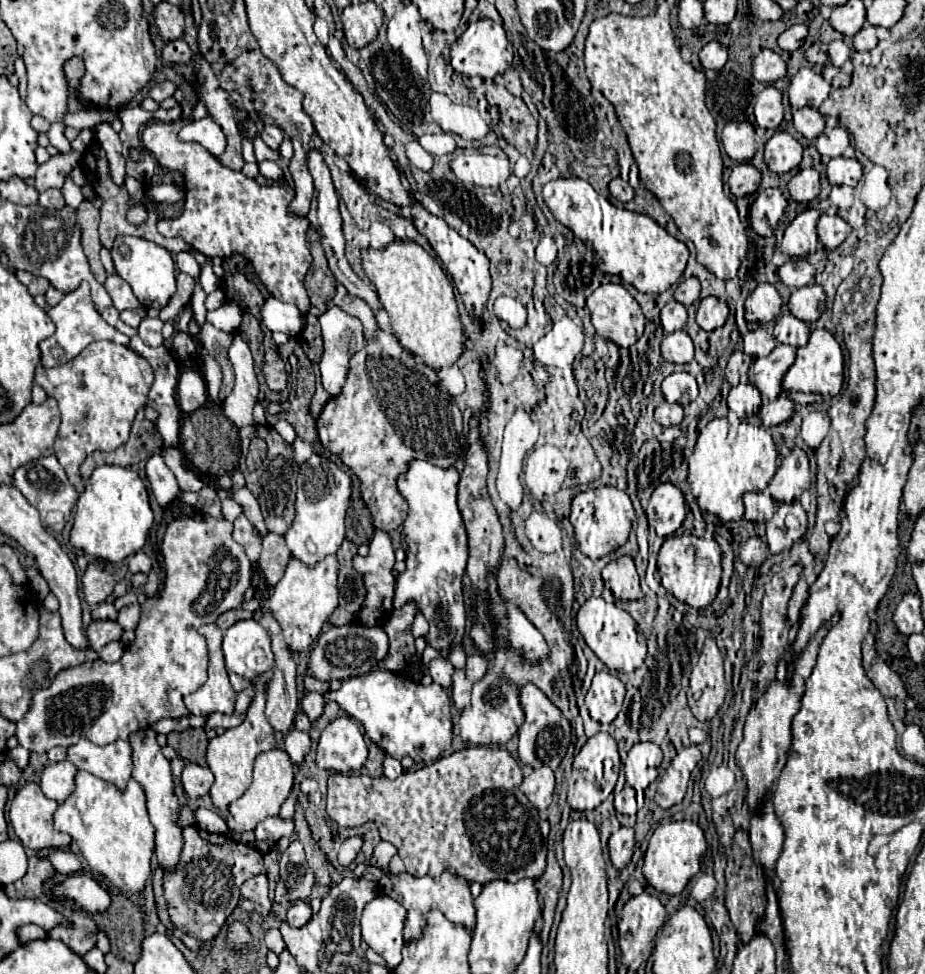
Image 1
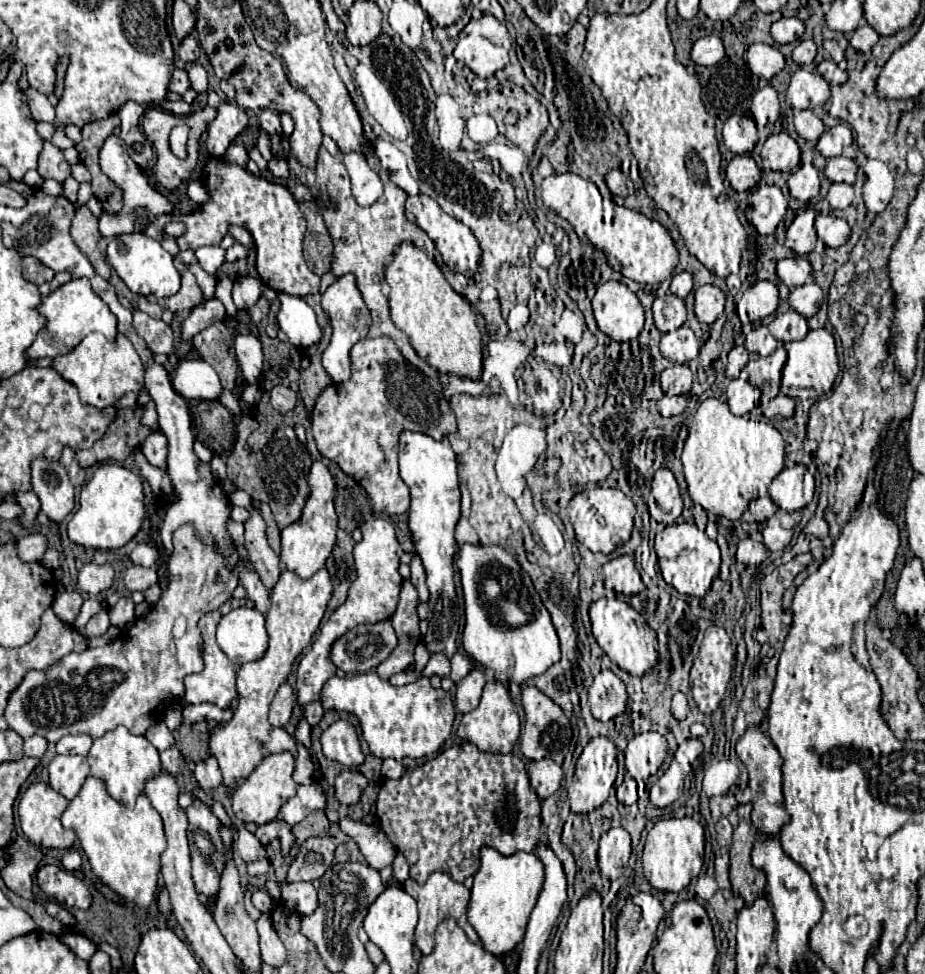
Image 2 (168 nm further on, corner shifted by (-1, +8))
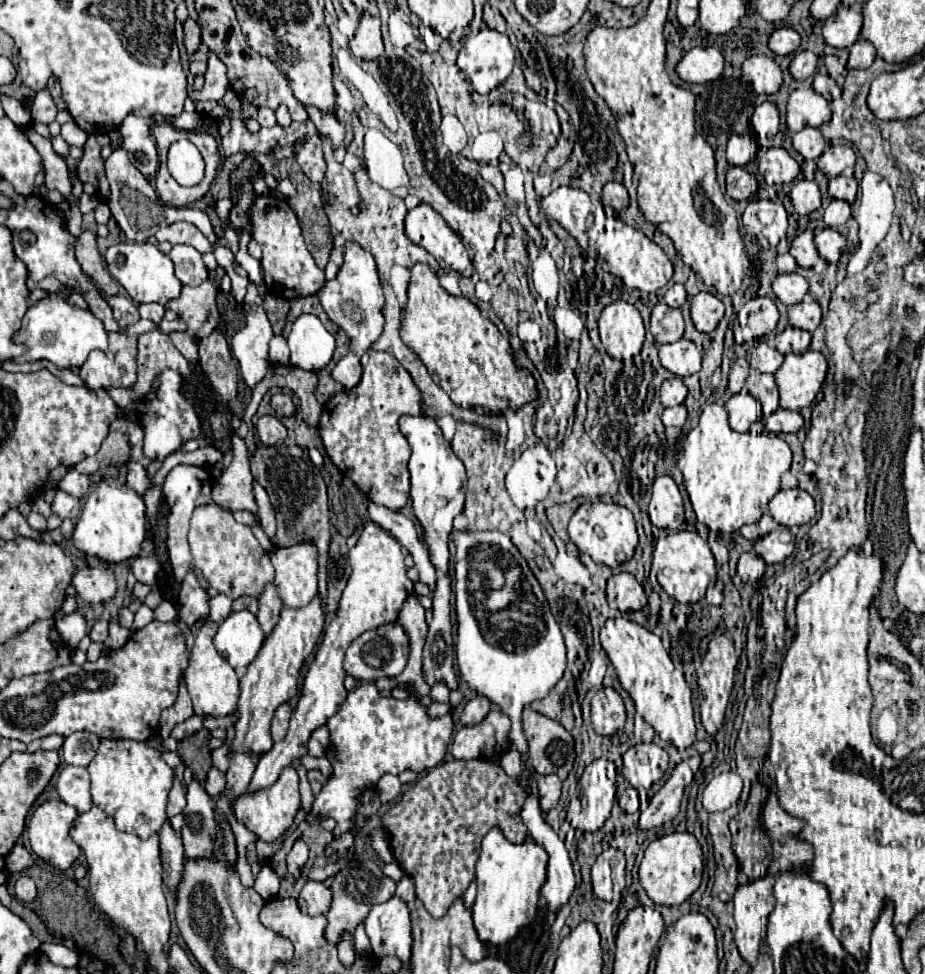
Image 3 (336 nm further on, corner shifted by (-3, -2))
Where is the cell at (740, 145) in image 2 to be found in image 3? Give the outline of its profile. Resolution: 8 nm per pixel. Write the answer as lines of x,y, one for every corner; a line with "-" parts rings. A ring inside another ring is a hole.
734,134
728,140
726,156
728,156
728,162
732,166
746,166
756,156
756,142
750,136

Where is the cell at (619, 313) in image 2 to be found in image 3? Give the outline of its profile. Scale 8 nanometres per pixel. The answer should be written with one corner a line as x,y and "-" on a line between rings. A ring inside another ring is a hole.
616,300
608,304
598,320
600,338
606,352
618,360
632,360
644,342
644,322
636,306

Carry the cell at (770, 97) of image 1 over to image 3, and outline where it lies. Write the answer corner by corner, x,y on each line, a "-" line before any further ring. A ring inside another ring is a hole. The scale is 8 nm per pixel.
762,102
760,106
756,106
752,118
750,118
750,124
756,132
756,142
758,142
758,148
764,152
772,146
772,138
776,136
778,132
778,110
776,110
776,104
774,102

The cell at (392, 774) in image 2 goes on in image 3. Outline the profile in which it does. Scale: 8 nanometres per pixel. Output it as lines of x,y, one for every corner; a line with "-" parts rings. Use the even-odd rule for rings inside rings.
384,774
380,778
380,782
376,784
376,790
378,790
378,796
380,796
382,804
390,804
390,802
394,802
402,794
402,784
400,784
398,776

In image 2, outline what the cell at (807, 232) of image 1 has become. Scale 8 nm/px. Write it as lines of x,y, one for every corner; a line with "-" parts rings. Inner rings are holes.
804,210
794,218
790,228
786,230
786,246
794,250
798,256
810,254
816,246
818,236
814,230
814,218
816,218
814,210

